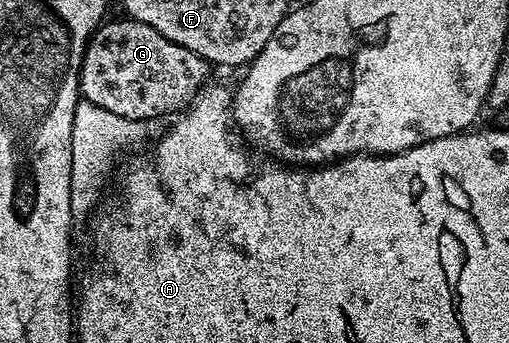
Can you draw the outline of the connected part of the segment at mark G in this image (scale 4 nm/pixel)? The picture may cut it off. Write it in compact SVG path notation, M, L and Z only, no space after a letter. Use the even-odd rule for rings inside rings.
M107 19L99 24L86 44L88 80L90 76L88 99L104 110L112 110L112 114L120 114L120 118L143 122L151 122L150 120L156 119L157 116L166 116L169 112L178 114L189 108L195 96L211 79L211 65L207 64L204 58L192 54L192 50L184 50L184 46L164 38L164 34L152 30L152 26L139 20L121 19Z

